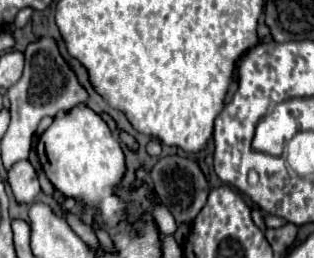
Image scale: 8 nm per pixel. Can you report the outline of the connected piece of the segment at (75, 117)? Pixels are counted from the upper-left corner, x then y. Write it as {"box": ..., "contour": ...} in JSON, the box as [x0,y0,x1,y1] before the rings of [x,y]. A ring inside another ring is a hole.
{"box":[36,105,126,225],"contour":[[[76,105],[54,117],[52,125],[40,135],[36,151],[46,177],[62,195],[98,207],[108,225],[118,225],[126,219],[122,211],[124,201],[114,197],[114,189],[124,173],[124,153],[116,135],[96,111],[86,105]]]}

